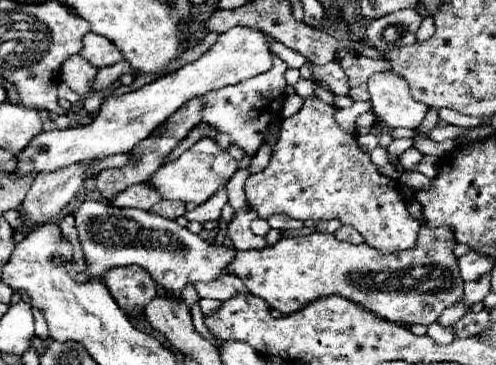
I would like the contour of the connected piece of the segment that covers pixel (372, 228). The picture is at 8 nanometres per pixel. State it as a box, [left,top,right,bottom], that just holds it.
[244,96,422,252]

